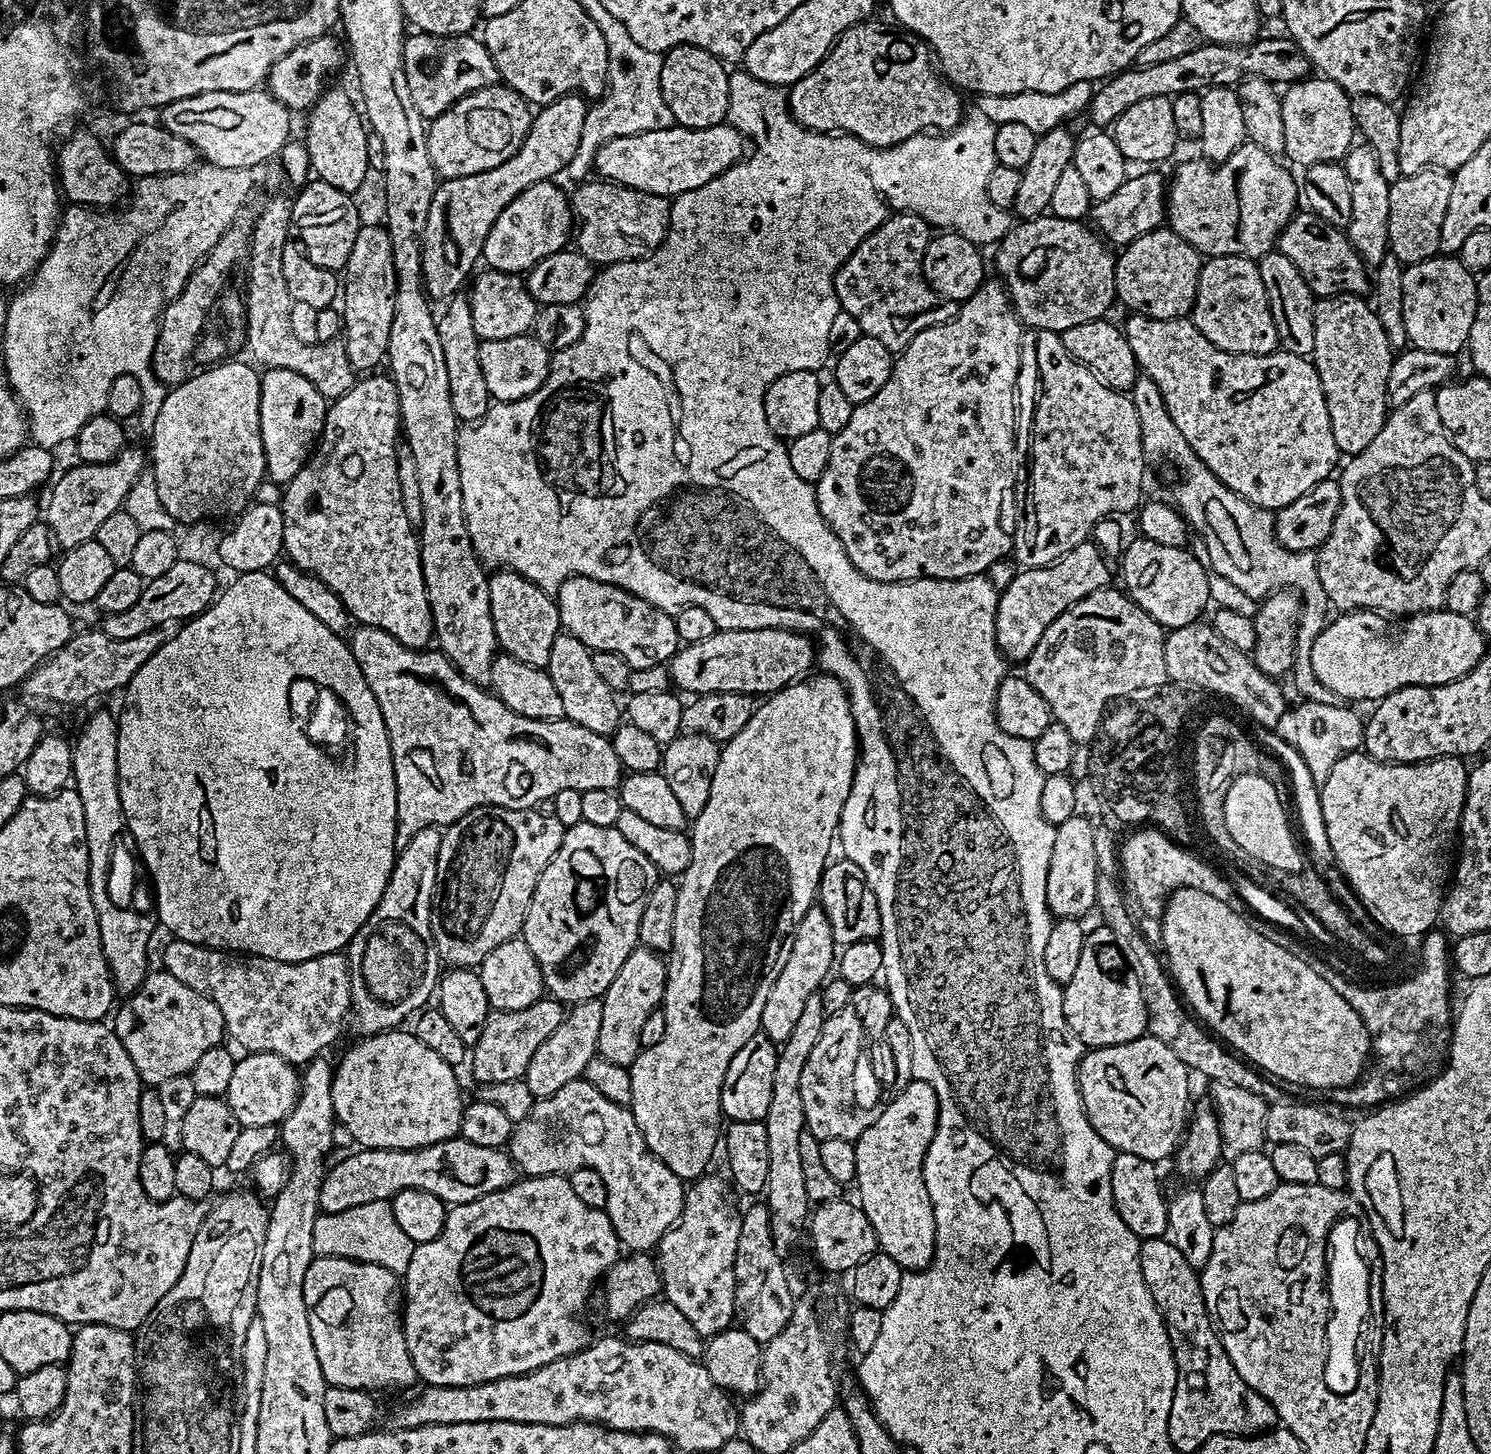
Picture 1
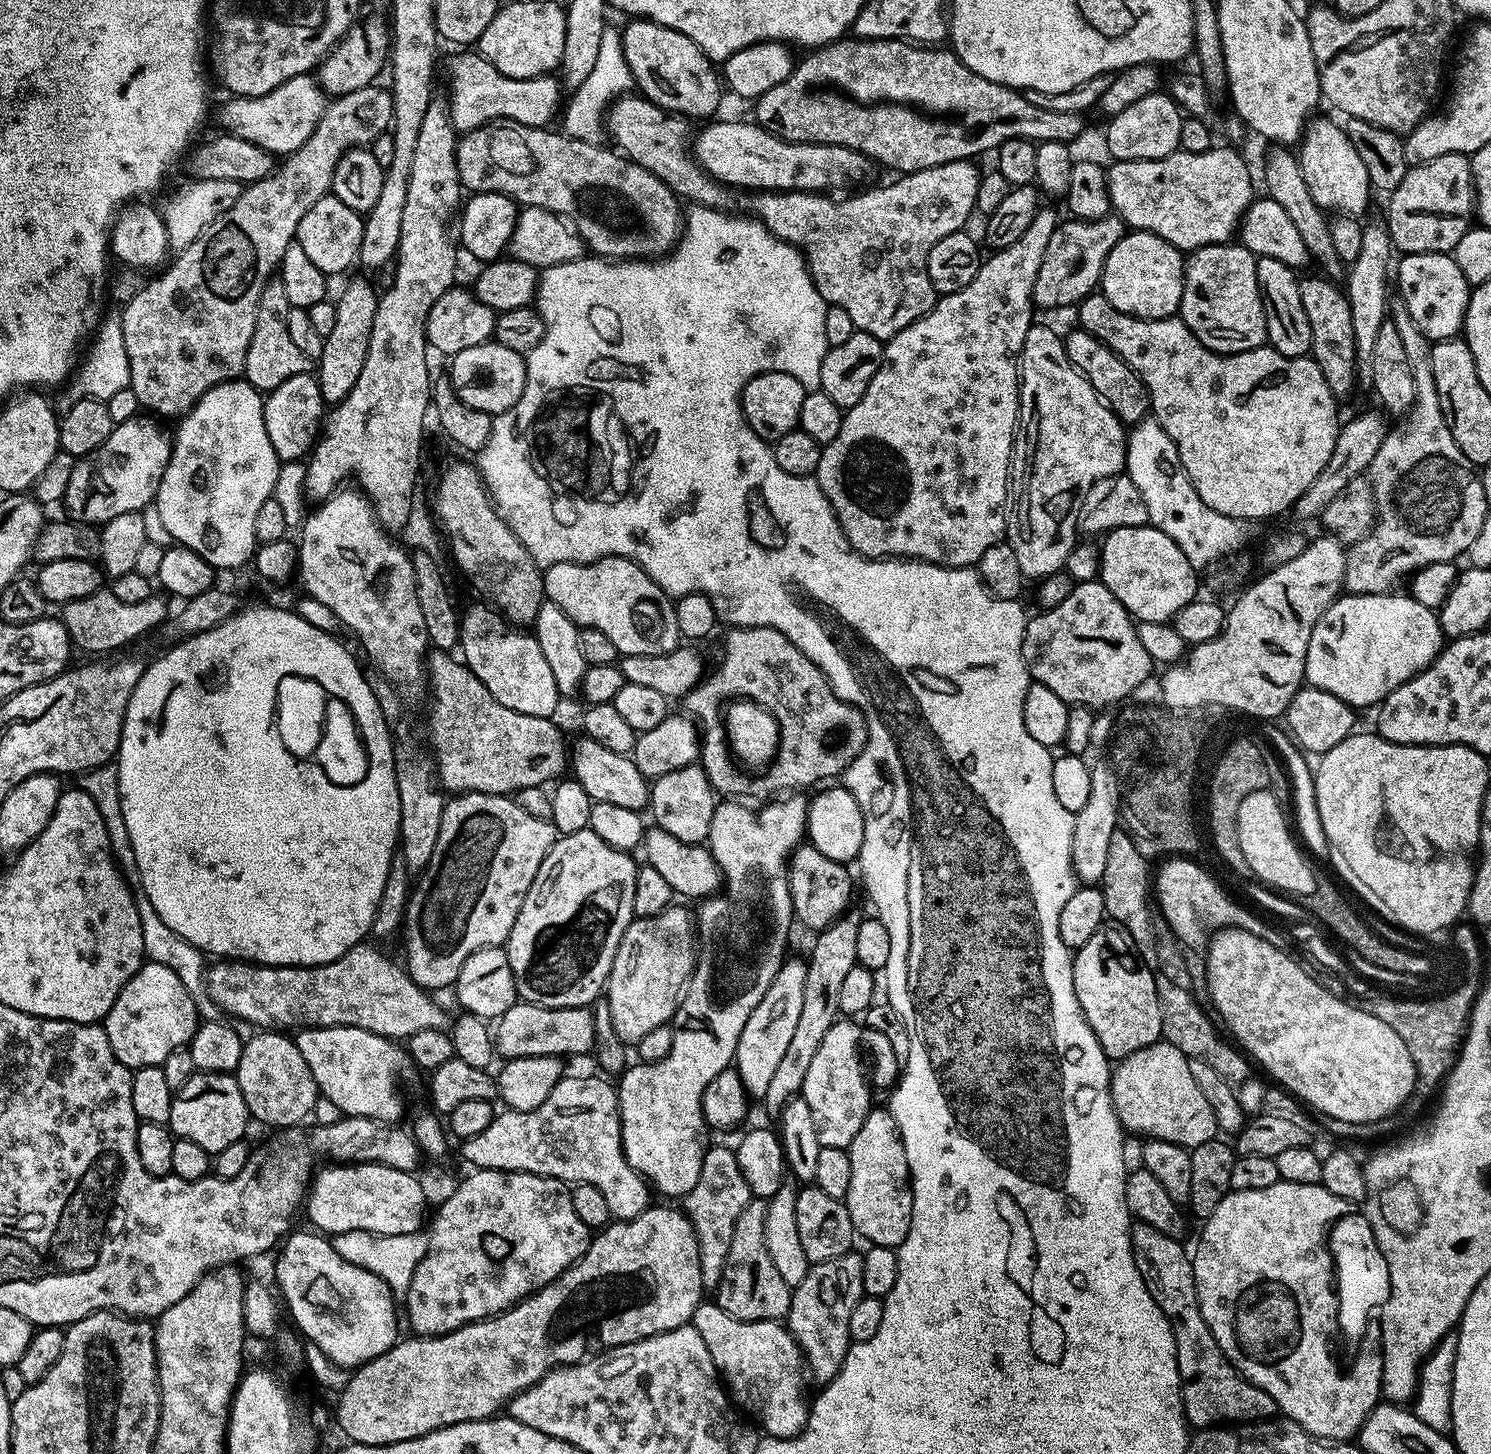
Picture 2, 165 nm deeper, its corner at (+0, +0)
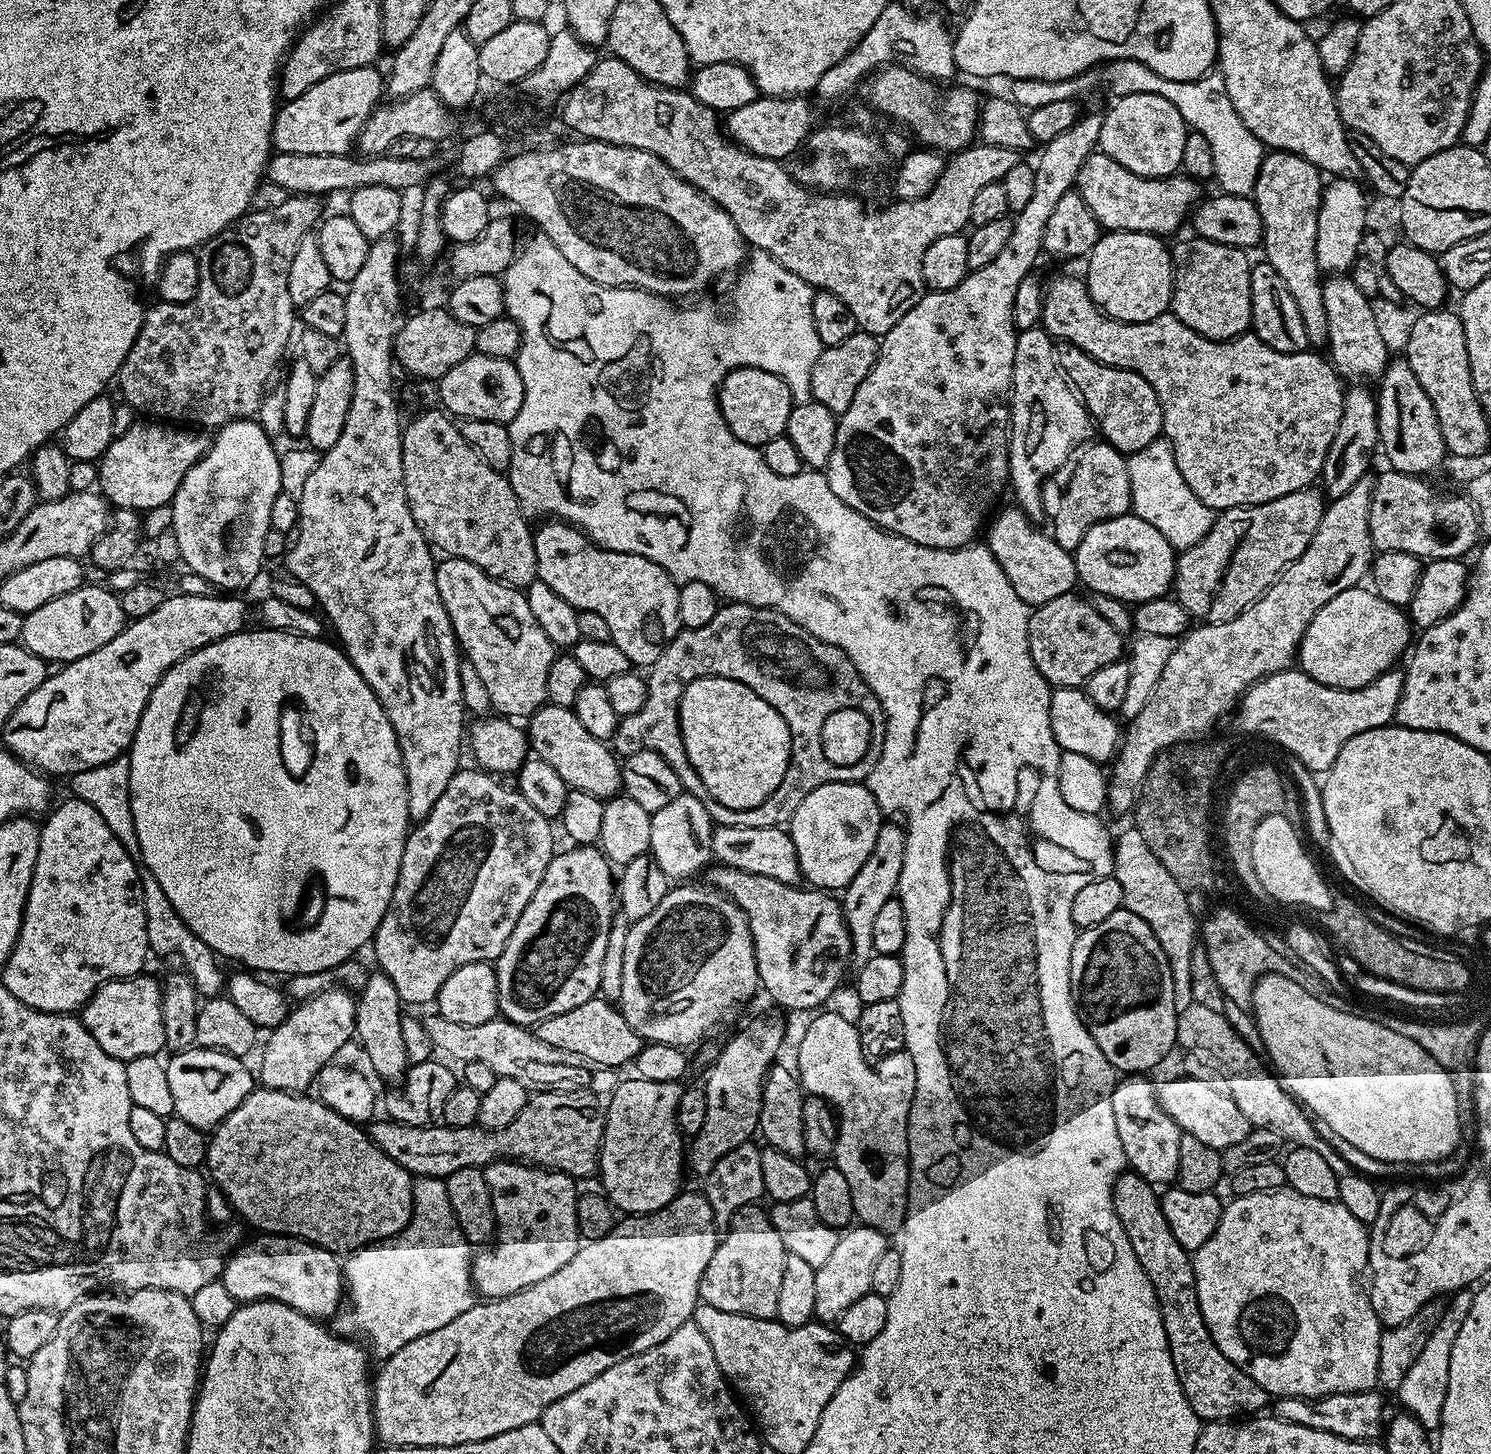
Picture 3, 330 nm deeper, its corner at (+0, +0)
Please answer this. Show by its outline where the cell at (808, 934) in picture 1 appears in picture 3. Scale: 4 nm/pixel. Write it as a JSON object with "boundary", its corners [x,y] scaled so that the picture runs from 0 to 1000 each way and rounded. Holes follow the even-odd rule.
{"boundary":[[[504,702],[497,710],[494,710],[486,718],[486,721],[480,726],[478,735],[475,737],[475,743],[471,746],[474,752],[474,772],[471,772],[471,777],[467,781],[463,782],[463,789],[460,792],[460,801],[462,804],[467,806],[469,810],[475,808],[475,805],[484,796],[484,794],[490,794],[492,788],[502,786],[504,781],[508,781],[511,763],[511,750],[515,737],[521,731],[523,720],[526,718],[526,707],[520,702]]]}

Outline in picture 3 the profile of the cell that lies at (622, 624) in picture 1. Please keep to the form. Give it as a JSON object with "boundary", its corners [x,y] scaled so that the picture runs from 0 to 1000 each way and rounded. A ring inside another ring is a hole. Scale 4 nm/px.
{"boundary":[[[368,357],[358,366],[359,395],[372,409],[380,411],[382,417],[390,421],[402,423],[409,431],[410,442],[423,453],[425,458],[437,458],[445,445],[457,434],[455,425],[453,400],[436,384],[422,380],[412,380],[398,374],[386,360]]]}

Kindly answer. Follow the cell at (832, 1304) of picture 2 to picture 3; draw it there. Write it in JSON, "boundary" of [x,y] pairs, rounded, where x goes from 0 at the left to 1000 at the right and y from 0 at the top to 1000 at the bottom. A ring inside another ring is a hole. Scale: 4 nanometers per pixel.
{"boundary":[[[571,843],[564,849],[562,857],[559,857],[556,867],[551,868],[551,871],[547,873],[546,901],[548,909],[560,909],[563,908],[563,904],[571,896],[575,895],[575,893],[585,888],[584,878],[586,873],[586,868],[592,865],[592,862],[596,857],[596,851],[588,845]]]}

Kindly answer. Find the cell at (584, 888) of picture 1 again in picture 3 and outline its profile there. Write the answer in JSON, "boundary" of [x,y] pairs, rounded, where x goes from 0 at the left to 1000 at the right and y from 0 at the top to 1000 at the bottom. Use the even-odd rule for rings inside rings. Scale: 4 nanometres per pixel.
{"boundary":[[[384,582],[382,584],[382,586],[376,585],[371,588],[361,612],[358,612],[358,618],[353,626],[350,626],[345,642],[342,642],[337,656],[331,662],[335,698],[345,704],[358,706],[372,697],[380,697],[380,695],[390,692],[390,689],[398,687],[402,682],[404,659],[406,658],[410,630],[414,627],[412,597],[402,583]]]}

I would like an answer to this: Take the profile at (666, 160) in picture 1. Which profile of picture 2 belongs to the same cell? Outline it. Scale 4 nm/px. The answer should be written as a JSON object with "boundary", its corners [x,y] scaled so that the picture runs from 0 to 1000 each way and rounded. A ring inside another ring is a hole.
{"boundary":[[[483,83],[481,85],[476,85],[479,84],[475,84],[472,86],[473,88],[469,91],[466,91],[465,94],[465,107],[467,111],[470,113],[470,115],[473,116],[476,120],[480,122],[480,124],[483,124],[485,127],[489,128],[493,128],[494,127],[496,129],[504,129],[502,131],[509,131],[511,132],[547,132],[548,133],[555,133],[555,129],[566,129],[570,125],[574,125],[578,123],[585,115],[584,109],[578,107],[575,104],[573,104],[571,102],[565,100],[564,99],[547,99],[546,98],[535,98],[535,96],[525,96],[524,94],[520,94],[518,91],[516,91],[514,88],[508,85],[506,84],[502,84],[501,85],[499,83]]]}

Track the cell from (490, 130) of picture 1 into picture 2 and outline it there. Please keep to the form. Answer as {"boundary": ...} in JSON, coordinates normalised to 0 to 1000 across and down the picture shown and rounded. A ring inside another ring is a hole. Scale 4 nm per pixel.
{"boundary":[[[334,83],[325,85],[317,91],[312,91],[306,100],[306,111],[309,127],[317,133],[336,132],[343,135],[347,141],[366,143],[383,150],[392,169],[400,177],[411,180],[425,177],[445,177],[451,171],[460,156],[460,149],[456,146],[457,138],[450,129],[436,117],[428,114],[421,107],[410,101],[386,96],[378,90],[368,91],[367,87],[359,88],[344,83]]]}

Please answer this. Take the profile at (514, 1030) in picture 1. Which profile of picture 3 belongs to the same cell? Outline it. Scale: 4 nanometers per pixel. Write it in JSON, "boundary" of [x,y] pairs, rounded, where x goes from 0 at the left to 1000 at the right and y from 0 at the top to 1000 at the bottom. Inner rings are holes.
{"boundary":[[[404,686],[390,689],[390,692],[380,695],[380,697],[372,697],[358,705],[358,709],[361,714],[364,714],[364,717],[367,717],[374,722],[382,722],[382,725],[396,728],[398,730],[404,730],[404,733],[414,736],[418,735],[418,732],[423,732],[426,730],[431,717],[429,711],[416,697],[415,693]]]}

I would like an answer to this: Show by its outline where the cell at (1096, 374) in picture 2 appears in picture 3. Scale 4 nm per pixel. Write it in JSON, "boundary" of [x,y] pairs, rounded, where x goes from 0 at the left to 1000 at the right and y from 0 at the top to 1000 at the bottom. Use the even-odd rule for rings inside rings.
{"boundary":[[[709,236],[708,246],[716,263],[722,268],[734,294],[744,307],[759,312],[771,307],[771,304],[779,302],[781,296],[779,279],[777,271],[771,263],[769,263],[769,260],[755,253],[742,252],[720,237]]]}

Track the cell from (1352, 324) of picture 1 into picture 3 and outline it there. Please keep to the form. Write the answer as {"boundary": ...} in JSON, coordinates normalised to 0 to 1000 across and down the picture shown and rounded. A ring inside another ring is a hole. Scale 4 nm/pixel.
{"boundary":[[[853,103],[848,107],[839,133],[846,150],[847,178],[854,183],[860,194],[863,194],[863,199],[865,199],[873,216],[873,224],[876,224],[876,232],[880,238],[887,237],[891,232],[889,213],[887,208],[887,188],[883,177],[884,144],[888,127],[885,116],[876,111],[876,109],[867,105]]]}

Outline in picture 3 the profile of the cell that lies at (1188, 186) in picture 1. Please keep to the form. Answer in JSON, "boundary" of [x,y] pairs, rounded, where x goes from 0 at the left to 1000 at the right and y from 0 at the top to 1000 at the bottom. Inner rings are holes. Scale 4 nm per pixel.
{"boundary":[[[734,104],[726,117],[723,117],[721,131],[726,133],[731,147],[738,153],[738,157],[744,160],[772,160],[773,162],[783,164],[791,157],[791,153],[797,151],[798,146],[806,137],[805,127],[799,122],[793,120],[769,122],[750,114],[747,109],[739,104]]]}

